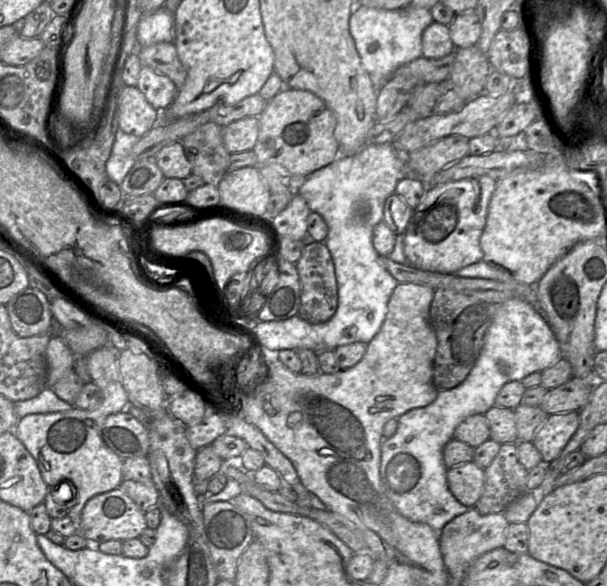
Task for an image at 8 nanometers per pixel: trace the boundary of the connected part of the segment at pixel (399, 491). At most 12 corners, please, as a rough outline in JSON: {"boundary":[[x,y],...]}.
{"boundary":[[527,302],[497,306],[459,386],[397,418],[380,479],[396,510],[439,532],[469,510],[443,448],[502,387],[563,358]]}

